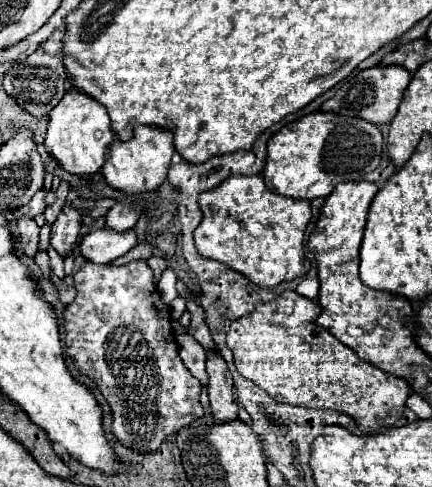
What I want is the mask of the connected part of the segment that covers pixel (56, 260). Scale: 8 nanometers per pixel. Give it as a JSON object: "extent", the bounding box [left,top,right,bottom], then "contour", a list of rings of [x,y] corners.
{"extent":[47,246,65,278],"contour":[[[49,246],[49,248],[47,248],[47,254],[49,254],[49,258],[51,258],[51,268],[53,268],[53,272],[55,272],[59,278],[65,278],[65,270],[63,270],[63,256],[61,256],[53,246]]]}

